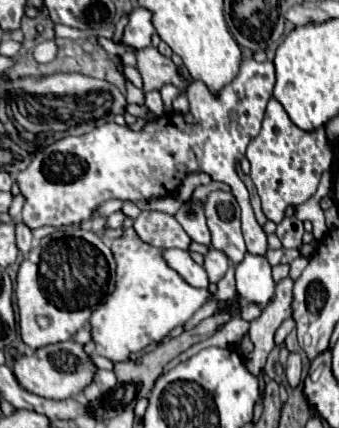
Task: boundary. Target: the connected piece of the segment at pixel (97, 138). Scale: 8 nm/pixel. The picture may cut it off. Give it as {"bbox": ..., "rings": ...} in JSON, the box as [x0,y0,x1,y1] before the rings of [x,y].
{"bbox":[17,58,275,256],"rings":[[[253,58],[241,62],[241,70],[237,78],[223,88],[223,92],[215,98],[209,94],[207,86],[203,82],[191,82],[187,88],[189,98],[189,112],[169,112],[165,116],[157,116],[149,120],[141,130],[131,130],[127,124],[117,126],[115,122],[107,122],[99,128],[95,128],[89,134],[83,136],[67,136],[57,140],[55,144],[41,150],[33,162],[17,174],[17,182],[21,192],[25,194],[27,202],[23,206],[23,222],[35,230],[41,226],[65,226],[65,224],[77,224],[87,222],[91,218],[91,212],[109,198],[121,198],[121,200],[153,200],[163,196],[175,196],[181,188],[183,180],[189,174],[205,172],[217,182],[225,182],[231,188],[231,194],[235,194],[239,208],[241,209],[241,228],[243,238],[249,254],[263,256],[267,252],[267,234],[257,224],[249,192],[243,184],[243,180],[237,174],[237,164],[243,160],[247,144],[259,134],[261,120],[267,108],[267,102],[273,98],[271,90],[275,86],[275,66],[273,62],[257,62]]]}

